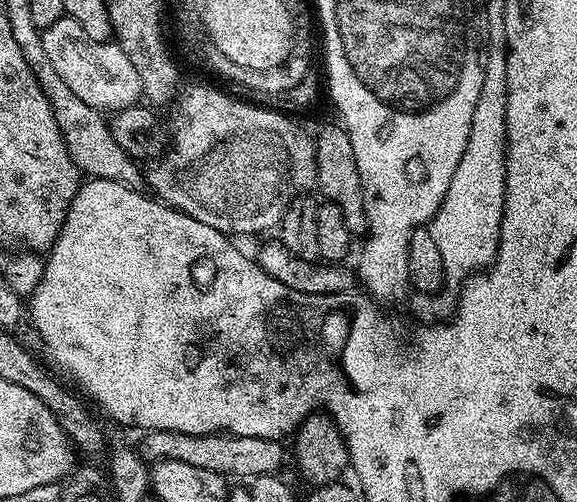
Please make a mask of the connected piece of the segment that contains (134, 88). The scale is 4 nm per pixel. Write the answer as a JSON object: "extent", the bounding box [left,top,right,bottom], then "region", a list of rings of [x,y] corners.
{"extent":[42,17,143,113],"region":[[[64,17],[56,21],[56,25],[45,28],[42,31],[42,44],[44,53],[48,53],[48,61],[52,61],[52,69],[60,73],[64,85],[68,85],[68,89],[72,89],[72,93],[76,93],[76,97],[80,97],[84,105],[92,105],[103,113],[113,113],[125,107],[135,106],[143,98],[140,73],[136,73],[136,68],[133,67],[132,61],[128,61],[124,49],[120,49],[114,41],[101,43],[95,39],[89,39],[84,29],[74,19]]]}

